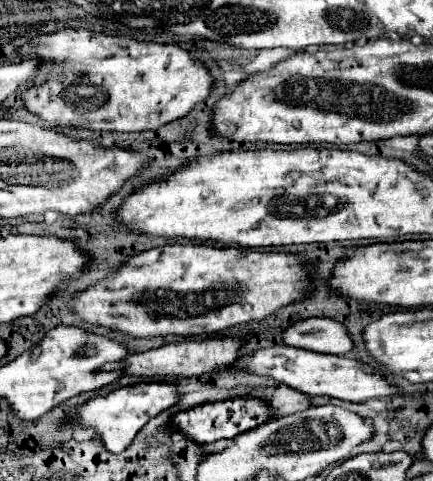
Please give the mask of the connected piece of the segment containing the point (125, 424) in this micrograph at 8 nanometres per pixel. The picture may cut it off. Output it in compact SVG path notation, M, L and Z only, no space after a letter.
M143 381L135 383L129 387L119 387L115 391L109 391L105 395L97 395L81 405L77 405L67 419L61 423L59 431L69 431L69 429L93 429L97 437L101 439L103 447L109 453L121 453L137 435L137 431L157 413L163 409L175 405L179 401L177 387L167 385L167 383L157 383L157 381Z

